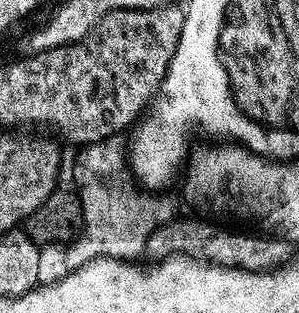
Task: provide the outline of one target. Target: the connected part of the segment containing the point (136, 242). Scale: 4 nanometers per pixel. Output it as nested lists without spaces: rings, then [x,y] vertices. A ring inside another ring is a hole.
[[[118,139],[98,141],[79,153],[82,154],[74,177],[78,180],[76,192],[82,204],[82,231],[69,246],[69,256],[78,263],[98,257],[141,258],[151,235],[175,220],[173,199],[129,185],[132,174],[128,168],[128,153]]]

